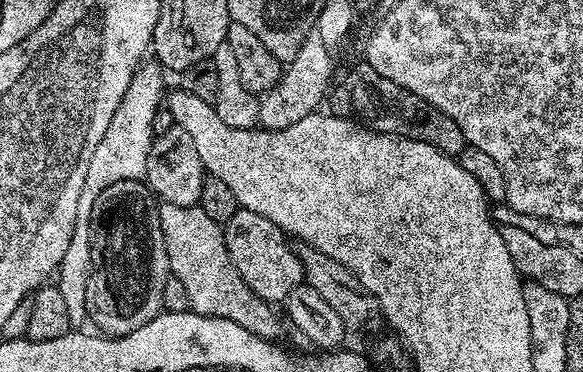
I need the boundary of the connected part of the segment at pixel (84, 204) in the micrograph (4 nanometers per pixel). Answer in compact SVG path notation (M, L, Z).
M149 59L137 66L131 83L127 83L127 91L123 91L123 99L119 99L119 107L115 107L115 115L111 115L111 123L107 123L107 131L103 131L103 139L99 139L99 147L95 147L91 155L91 164L87 167L87 179L83 179L83 191L79 191L79 211L75 211L75 231L71 235L71 243L67 243L67 252L63 254L60 266L55 274L57 290L63 295L63 304L67 306L67 319L70 326L81 327L86 324L87 283L91 275L91 207L95 207L95 199L111 183L120 181L142 180L147 171L147 159L153 146L153 120L155 111L163 107L163 98L167 93L165 85L166 70L156 60Z

